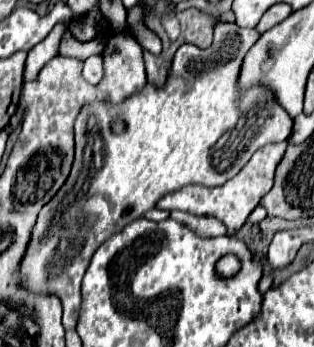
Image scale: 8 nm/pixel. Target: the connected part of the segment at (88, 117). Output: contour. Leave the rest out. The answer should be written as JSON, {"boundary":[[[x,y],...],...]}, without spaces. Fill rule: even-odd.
{"boundary":[[[225,23],[223,27],[215,27],[213,45],[211,45],[209,49],[193,49],[193,45],[181,45],[181,47],[177,49],[177,53],[175,53],[175,57],[173,57],[173,71],[171,71],[171,75],[167,77],[167,83],[165,83],[161,89],[157,89],[157,87],[153,87],[153,85],[145,85],[145,89],[143,89],[141,93],[129,97],[129,99],[127,99],[123,105],[119,105],[119,107],[111,107],[111,105],[105,105],[105,103],[91,103],[91,105],[85,105],[85,107],[83,107],[81,115],[77,117],[77,123],[75,123],[75,161],[73,161],[71,173],[69,173],[67,181],[63,183],[63,187],[59,189],[59,193],[55,193],[55,197],[39,211],[37,223],[35,223],[33,233],[31,233],[31,241],[29,241],[29,245],[27,245],[27,251],[25,251],[23,261],[21,261],[21,265],[19,265],[19,271],[17,271],[17,275],[19,275],[19,279],[21,279],[21,281],[19,281],[19,287],[23,287],[23,289],[27,289],[27,291],[31,291],[31,293],[35,293],[35,295],[43,295],[43,297],[57,295],[57,297],[61,299],[61,303],[63,303],[62,323],[66,330],[75,330],[77,323],[79,323],[81,281],[83,281],[83,275],[85,275],[85,271],[87,271],[87,265],[89,265],[89,261],[91,261],[95,249],[97,249],[103,241],[107,241],[111,235],[123,231],[125,225],[129,225],[131,221],[143,217],[147,211],[155,209],[155,205],[157,205],[157,201],[159,201],[161,197],[165,197],[167,193],[177,191],[179,187],[183,189],[183,187],[187,187],[187,185],[203,185],[203,187],[217,187],[217,185],[223,185],[225,181],[229,181],[231,177],[235,177],[235,175],[241,171],[241,167],[251,159],[251,155],[259,149],[257,139],[259,139],[261,147],[265,147],[265,145],[271,145],[271,143],[285,141],[285,139],[289,137],[291,127],[293,127],[293,119],[291,119],[287,113],[283,113],[283,109],[279,107],[279,103],[273,99],[271,91],[267,91],[267,89],[263,89],[263,87],[253,87],[251,91],[245,93],[245,101],[243,101],[243,97],[239,97],[239,93],[237,93],[237,89],[235,89],[235,81],[237,81],[237,75],[239,75],[241,61],[243,61],[245,53],[251,49],[251,45],[253,45],[257,39],[259,39],[259,33],[257,33],[255,29],[237,29],[237,27],[229,27],[229,25]],[[243,111],[245,111],[245,125],[241,125],[241,147],[229,145],[229,147],[227,147],[227,155],[211,155],[211,153],[215,153],[213,147],[221,141],[221,137],[223,137],[225,133],[229,133],[231,129],[237,129]],[[111,117],[123,117],[127,129],[125,129],[123,133],[119,133],[119,135],[117,135],[117,133],[111,133],[111,129],[109,129]]]}

